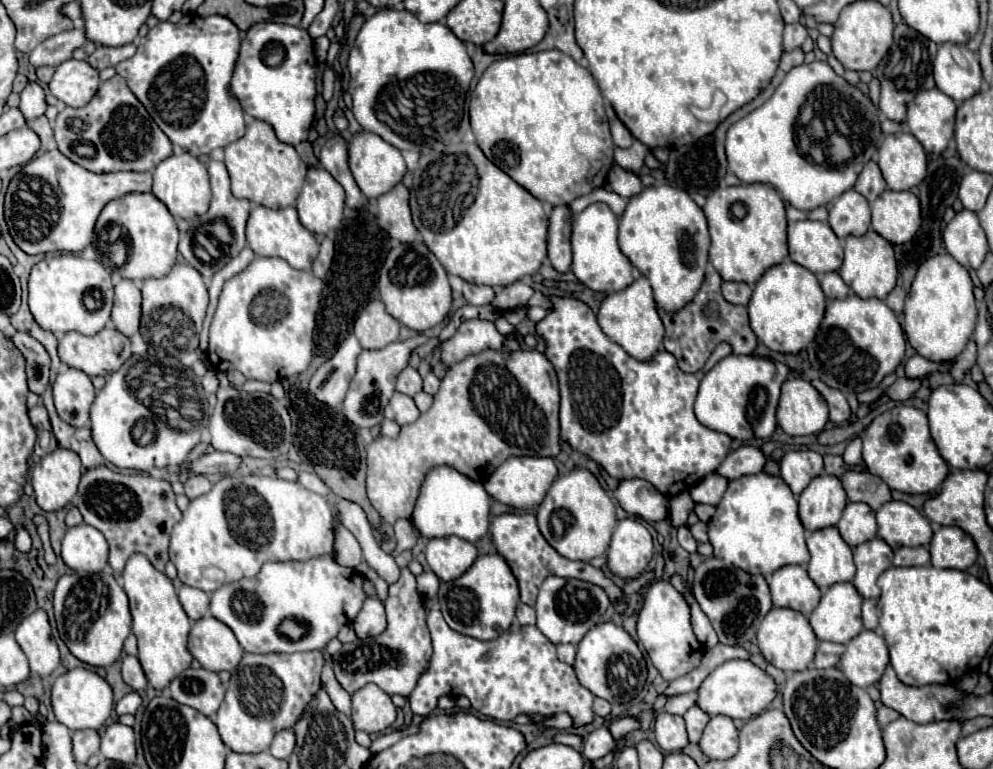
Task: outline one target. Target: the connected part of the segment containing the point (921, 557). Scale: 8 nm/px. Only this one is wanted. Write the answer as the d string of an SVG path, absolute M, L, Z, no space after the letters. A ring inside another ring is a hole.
M924 546L918 548L898 548L894 552L894 566L926 566L930 562L930 554Z

